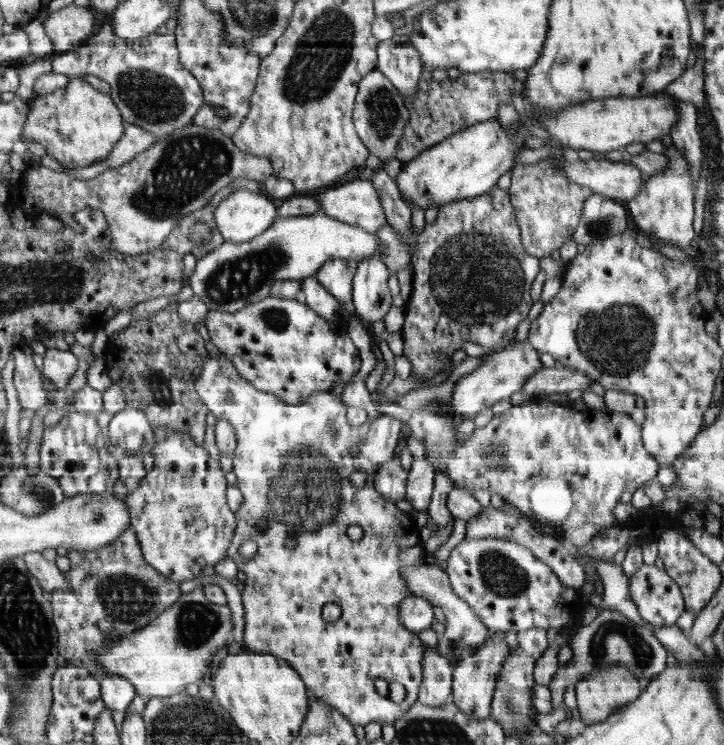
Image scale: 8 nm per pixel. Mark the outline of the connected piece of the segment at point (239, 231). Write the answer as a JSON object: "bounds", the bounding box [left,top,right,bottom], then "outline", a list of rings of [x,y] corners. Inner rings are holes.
{"bounds":[213,188,279,244],"outline":[[[247,188],[235,190],[217,204],[213,212],[213,220],[215,220],[217,232],[225,242],[247,244],[247,242],[253,242],[257,236],[263,236],[279,220],[279,202],[267,194],[253,194]]]}

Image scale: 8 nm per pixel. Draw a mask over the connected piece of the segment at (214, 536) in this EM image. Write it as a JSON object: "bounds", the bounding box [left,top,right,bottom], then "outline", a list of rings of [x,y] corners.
{"bounds":[109,408,239,584],"outline":[[[125,408],[123,412],[115,414],[109,422],[109,442],[125,456],[153,456],[153,470],[147,478],[143,478],[141,486],[137,490],[131,490],[127,494],[127,504],[131,512],[131,526],[137,530],[139,542],[143,546],[145,560],[157,568],[163,576],[169,580],[181,584],[193,578],[201,578],[205,566],[217,566],[223,560],[229,558],[231,544],[235,542],[235,534],[239,528],[237,512],[229,506],[229,486],[223,472],[221,460],[215,460],[209,456],[209,452],[195,442],[191,434],[185,432],[171,432],[167,440],[157,442],[155,440],[155,426],[151,424],[149,416],[143,410],[137,408]]]}

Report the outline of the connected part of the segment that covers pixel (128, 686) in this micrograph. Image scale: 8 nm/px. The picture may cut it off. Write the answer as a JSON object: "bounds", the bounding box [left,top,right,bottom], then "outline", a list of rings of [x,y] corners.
{"bounds":[101,676,139,714],"outline":[[[101,676],[103,684],[103,702],[111,712],[123,712],[127,714],[131,702],[139,696],[135,692],[135,686],[119,676]]]}

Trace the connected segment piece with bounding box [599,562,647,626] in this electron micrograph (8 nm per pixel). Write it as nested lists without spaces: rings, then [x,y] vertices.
[[[601,562],[599,576],[601,576],[601,586],[603,586],[603,606],[609,610],[621,612],[623,616],[627,616],[629,620],[641,626],[647,626],[629,598],[629,578],[623,574],[623,570],[615,566],[613,562],[611,564]]]

